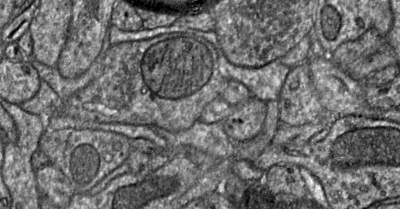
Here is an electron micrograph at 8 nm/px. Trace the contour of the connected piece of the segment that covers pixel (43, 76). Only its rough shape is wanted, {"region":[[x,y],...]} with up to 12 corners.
{"region":[[109,28],[91,66],[75,78],[64,78],[57,67],[31,59],[40,80],[66,100],[102,73],[110,47]]}

